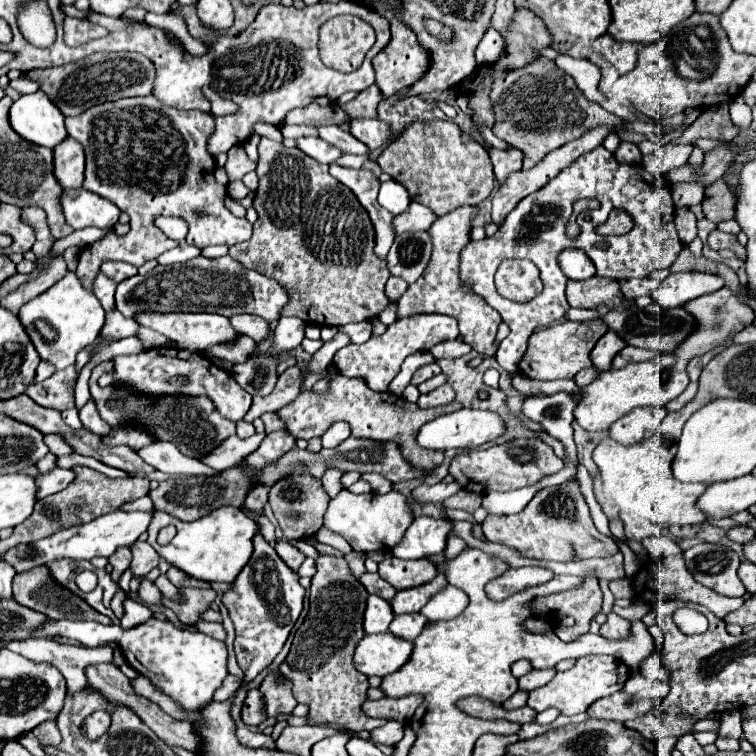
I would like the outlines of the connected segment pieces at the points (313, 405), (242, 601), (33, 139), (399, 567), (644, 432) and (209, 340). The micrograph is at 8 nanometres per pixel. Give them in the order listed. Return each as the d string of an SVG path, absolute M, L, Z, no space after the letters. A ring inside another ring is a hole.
M337 374L331 380L331 390L325 396L313 394L313 392L301 392L289 406L279 410L279 416L285 420L289 432L295 438L313 438L313 436L323 436L327 432L327 428L333 422L345 420L351 426L351 434L355 438L369 438L369 440L395 440L395 444L401 444L401 452L405 452L405 460L419 470L435 470L437 466L441 466L443 462L443 452L435 452L435 450L425 450L419 448L415 442L417 430L441 416L441 414L449 414L459 410L461 404L459 402L451 402L447 406L439 406L433 410L421 410L417 404L407 402L403 396L393 396L389 392L373 392L365 380L361 378L345 378L341 374Z
M259 524L257 534L253 536L253 548L255 550L249 564L241 570L241 576L237 576L231 590L227 590L223 596L223 604L227 606L237 630L235 654L239 666L245 672L243 686L247 686L281 652L303 610L305 598L305 588L299 584L299 576L289 572L285 562L277 556L275 548L265 542Z
M41 90L25 94L9 110L11 128L31 144L55 148L67 138L63 114Z
M385 558L379 562L379 574L387 580L395 590L407 590L413 586L427 584L437 576L437 566L427 560L401 560L401 558Z
M635 408L609 428L609 438L625 446L647 440L657 432L665 414L665 408Z
M141 314L135 318L141 326L151 328L163 336L167 336L171 342L177 342L177 348L189 350L189 352L201 352L207 346L215 346L215 344L227 344L227 342L235 342L237 338L241 338L243 334L237 332L231 324L229 318L219 316L219 314Z

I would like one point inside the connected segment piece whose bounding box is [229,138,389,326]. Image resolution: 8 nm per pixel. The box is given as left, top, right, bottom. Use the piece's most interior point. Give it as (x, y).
(312, 235)

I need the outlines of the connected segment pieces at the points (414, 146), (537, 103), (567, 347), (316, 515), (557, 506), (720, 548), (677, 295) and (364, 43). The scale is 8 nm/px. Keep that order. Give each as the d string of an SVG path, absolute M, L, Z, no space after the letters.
M415 120L407 124L401 134L381 152L377 163L383 173L389 174L393 180L409 190L411 200L431 208L435 216L445 216L459 206L479 204L493 190L493 166L487 150L473 136L465 134L457 124L449 120Z
M537 58L533 60L533 64L527 64L525 68L493 72L489 78L489 96L493 104L493 114L497 116L493 134L523 150L524 170L533 168L547 152L579 138L581 134L597 126L613 126L615 132L623 130L623 120L603 110L597 102L587 100L569 74L565 74L563 70L559 70L557 74L557 66L553 64L553 60Z
M589 320L589 322L561 322L549 328L543 328L535 332L529 338L527 352L523 360L519 362L519 374L525 372L527 378L537 380L557 380L557 378L573 378L579 370L589 368L591 360L589 354L595 346L595 342L607 332L607 326L603 320Z
M287 476L287 478L279 480L269 492L269 506L273 508L273 514L288 540L303 540L314 536L323 526L325 508L329 504L329 500L331 498L321 488L321 482L311 476Z
M579 480L539 490L519 514L487 516L483 522L483 534L491 542L505 544L517 550L521 556L537 560L585 560L597 556L611 556L619 550L611 538L607 538L595 528L585 496L581 494Z
M703 542L685 550L685 564L693 578L723 596L745 594L745 586L737 576L739 562L739 556L725 544Z
M679 272L679 274L669 274L661 282L661 286L651 294L651 298L661 308L677 308L677 306L687 304L689 300L717 292L723 286L725 286L723 280L715 274Z
M335 16L319 32L321 60L339 72L357 70L373 44L375 30L357 16Z

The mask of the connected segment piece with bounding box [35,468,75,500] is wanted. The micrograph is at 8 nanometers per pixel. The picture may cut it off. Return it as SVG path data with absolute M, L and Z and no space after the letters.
M55 468L49 474L37 476L35 478L37 480L37 500L63 490L73 478L75 478L73 470L63 470L63 468Z

